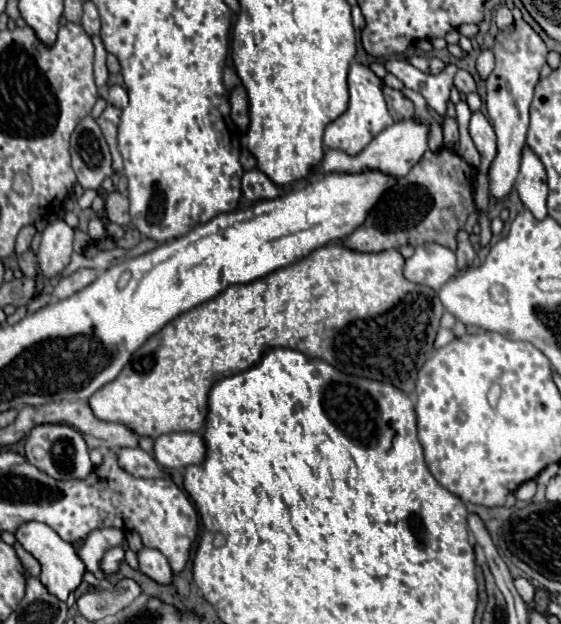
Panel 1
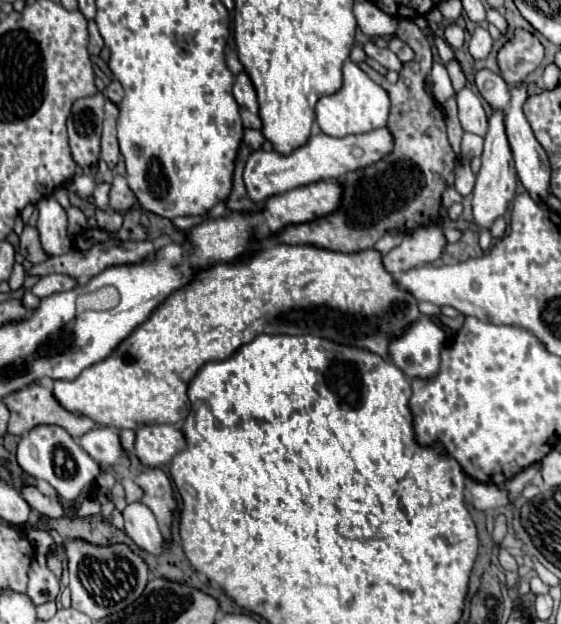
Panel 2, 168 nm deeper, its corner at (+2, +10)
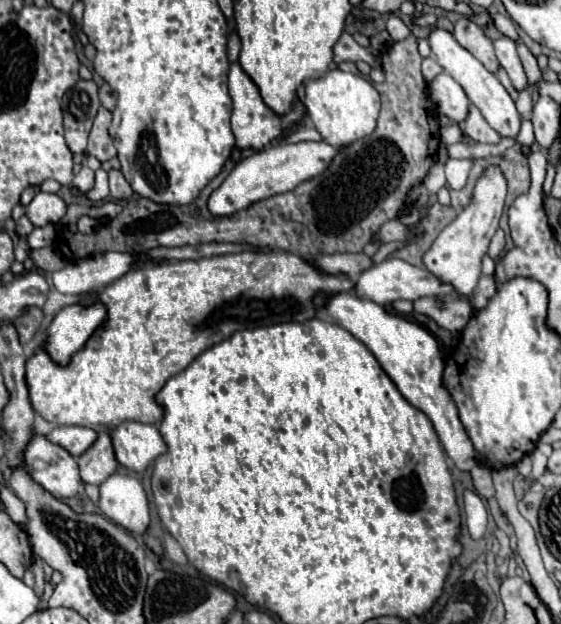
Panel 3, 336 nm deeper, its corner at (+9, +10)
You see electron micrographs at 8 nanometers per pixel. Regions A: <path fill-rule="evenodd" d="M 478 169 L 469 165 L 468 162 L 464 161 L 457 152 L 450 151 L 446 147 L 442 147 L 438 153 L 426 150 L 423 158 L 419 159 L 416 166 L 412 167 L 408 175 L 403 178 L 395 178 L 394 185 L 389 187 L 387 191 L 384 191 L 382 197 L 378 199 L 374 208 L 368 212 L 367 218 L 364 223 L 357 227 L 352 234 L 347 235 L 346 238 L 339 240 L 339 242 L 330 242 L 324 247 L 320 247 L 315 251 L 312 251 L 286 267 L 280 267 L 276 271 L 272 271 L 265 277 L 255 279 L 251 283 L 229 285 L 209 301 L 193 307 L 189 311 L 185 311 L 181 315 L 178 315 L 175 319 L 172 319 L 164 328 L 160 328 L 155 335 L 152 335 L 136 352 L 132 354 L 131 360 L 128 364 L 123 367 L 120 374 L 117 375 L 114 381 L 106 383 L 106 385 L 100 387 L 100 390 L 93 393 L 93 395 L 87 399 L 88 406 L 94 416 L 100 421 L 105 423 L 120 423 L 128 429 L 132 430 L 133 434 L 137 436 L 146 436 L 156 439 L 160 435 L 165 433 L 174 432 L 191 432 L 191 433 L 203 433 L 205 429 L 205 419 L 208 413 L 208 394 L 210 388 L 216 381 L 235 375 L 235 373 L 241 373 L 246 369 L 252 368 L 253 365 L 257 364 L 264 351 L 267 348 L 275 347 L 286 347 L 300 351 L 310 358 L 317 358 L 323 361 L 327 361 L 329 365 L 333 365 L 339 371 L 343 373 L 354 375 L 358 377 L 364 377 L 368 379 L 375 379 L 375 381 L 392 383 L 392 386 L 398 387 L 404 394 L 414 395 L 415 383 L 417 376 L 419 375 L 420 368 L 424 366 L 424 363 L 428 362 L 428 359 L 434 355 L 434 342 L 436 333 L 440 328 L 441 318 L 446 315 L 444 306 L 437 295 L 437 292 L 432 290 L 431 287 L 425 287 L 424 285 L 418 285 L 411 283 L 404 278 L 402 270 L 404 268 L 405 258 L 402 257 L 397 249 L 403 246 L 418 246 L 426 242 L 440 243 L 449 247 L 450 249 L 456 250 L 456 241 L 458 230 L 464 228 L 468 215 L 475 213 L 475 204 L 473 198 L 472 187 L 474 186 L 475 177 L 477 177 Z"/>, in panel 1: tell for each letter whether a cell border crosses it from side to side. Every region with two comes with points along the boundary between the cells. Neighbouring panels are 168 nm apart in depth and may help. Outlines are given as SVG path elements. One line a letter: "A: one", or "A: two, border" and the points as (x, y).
A: two, border (339, 242), (359, 252), (378, 252), (390, 248), (396, 250)

